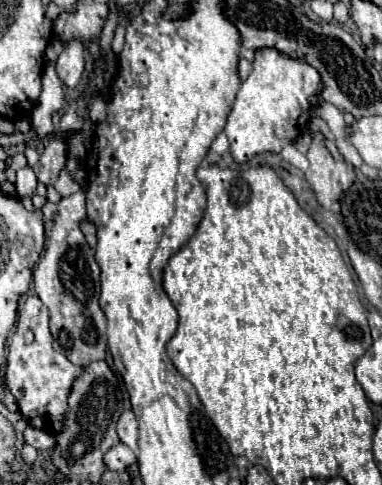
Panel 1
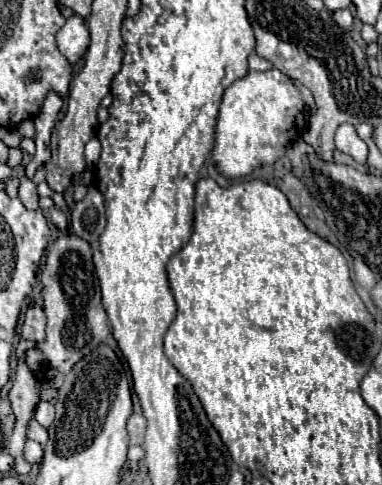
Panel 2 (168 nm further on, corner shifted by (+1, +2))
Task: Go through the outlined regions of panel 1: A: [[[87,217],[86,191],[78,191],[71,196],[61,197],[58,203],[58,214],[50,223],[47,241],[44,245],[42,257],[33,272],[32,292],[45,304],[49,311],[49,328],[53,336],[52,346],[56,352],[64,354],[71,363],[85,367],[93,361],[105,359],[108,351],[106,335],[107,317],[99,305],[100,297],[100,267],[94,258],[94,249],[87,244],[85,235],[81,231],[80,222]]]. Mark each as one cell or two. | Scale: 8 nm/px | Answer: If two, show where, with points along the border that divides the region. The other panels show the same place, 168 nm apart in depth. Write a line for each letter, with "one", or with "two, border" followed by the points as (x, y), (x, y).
A: one

